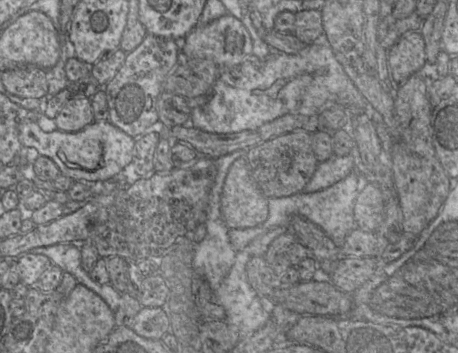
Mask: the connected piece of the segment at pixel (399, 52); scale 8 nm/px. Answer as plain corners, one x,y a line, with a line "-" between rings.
411,31
400,37
388,50
388,62
397,85
416,72
424,72
430,78
431,65
426,61
425,42
420,31

